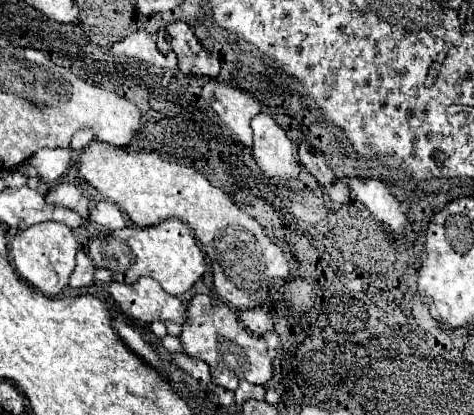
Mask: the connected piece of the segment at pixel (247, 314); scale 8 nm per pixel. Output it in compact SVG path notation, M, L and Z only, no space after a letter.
M239 311L241 325L253 333L263 337L267 331L273 331L273 319L265 311Z

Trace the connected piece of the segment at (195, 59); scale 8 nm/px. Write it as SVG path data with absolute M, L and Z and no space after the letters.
M177 21L159 31L157 49L161 53L173 51L179 59L179 69L185 75L209 79L215 79L219 75L219 59L201 47L189 25L183 21Z

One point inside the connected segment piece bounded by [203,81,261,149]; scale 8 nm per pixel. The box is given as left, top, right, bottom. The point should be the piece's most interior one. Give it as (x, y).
(236, 108)

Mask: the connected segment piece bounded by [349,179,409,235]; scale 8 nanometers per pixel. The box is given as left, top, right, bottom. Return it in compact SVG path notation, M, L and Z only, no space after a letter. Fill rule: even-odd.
M349 179L349 189L351 193L393 233L405 233L407 227L407 217L399 207L399 201L393 197L393 193L379 181L367 179Z

